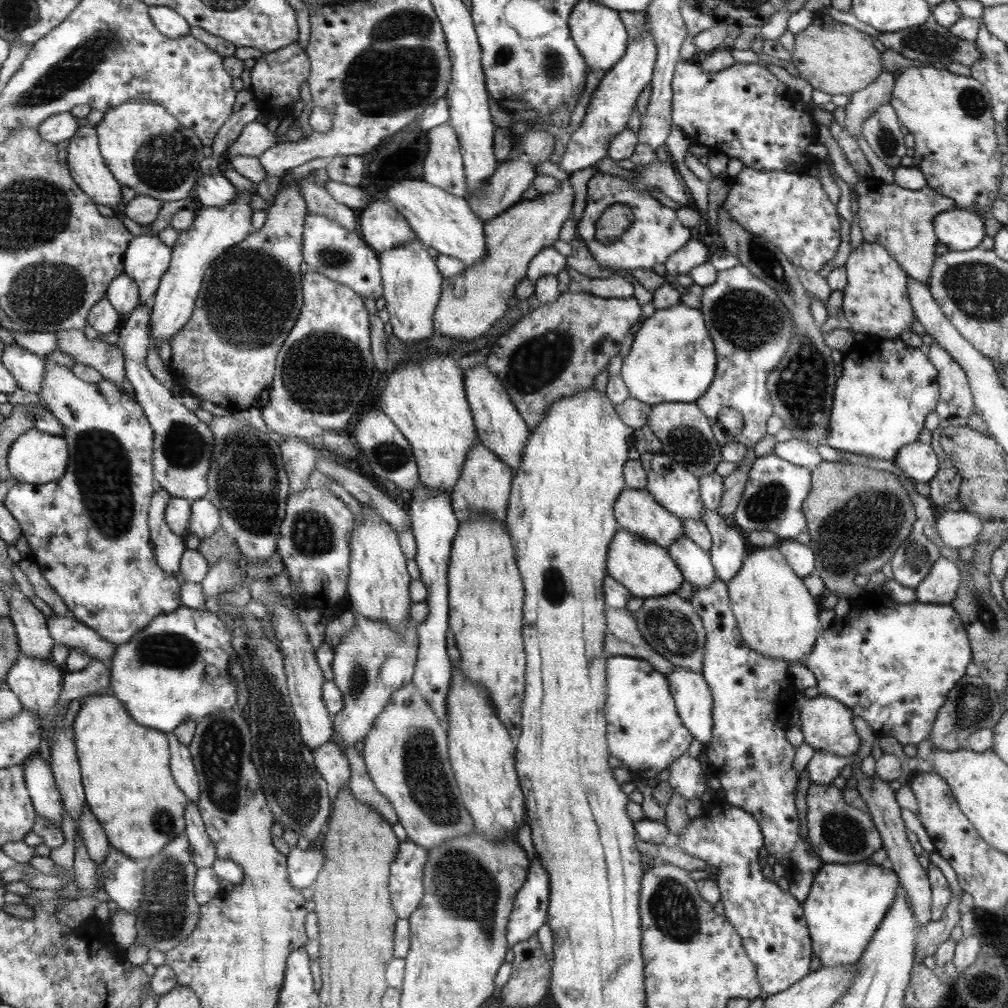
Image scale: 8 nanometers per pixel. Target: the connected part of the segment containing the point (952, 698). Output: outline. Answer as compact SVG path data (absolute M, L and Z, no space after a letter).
M964 675L948 692L947 699L933 722L932 734L928 736L928 739L931 740L934 750L944 749L945 752L955 752L955 750L965 747L969 735L976 730L995 727L1002 714L997 692L991 690L979 675Z

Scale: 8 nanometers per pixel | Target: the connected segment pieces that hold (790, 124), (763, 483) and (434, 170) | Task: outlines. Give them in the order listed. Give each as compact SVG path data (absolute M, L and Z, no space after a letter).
M695 60L687 62L677 62L674 67L672 75L672 82L670 83L672 92L672 108L671 108L671 124L675 124L677 128L685 135L685 138L692 143L699 143L706 146L711 154L721 153L725 154L727 158L736 158L741 161L743 167L760 170L760 172L771 172L771 170L781 170L787 173L799 173L806 175L818 162L809 152L808 147L817 144L817 123L811 120L809 110L803 110L803 104L799 102L797 94L789 92L786 86L781 82L777 82L773 78L773 74L767 70L766 66L759 66L759 64L744 64L736 62L732 67L725 68L719 72L705 72L700 68L699 63Z
M773 452L756 457L749 467L748 482L733 514L733 522L746 533L773 532L779 541L793 540L807 529L803 504L811 488L810 469L791 464Z
M447 122L430 128L425 136L427 153L423 159L422 180L453 196L465 197L467 184L456 129Z

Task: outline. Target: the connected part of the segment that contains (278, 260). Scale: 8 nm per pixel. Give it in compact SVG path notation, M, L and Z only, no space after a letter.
M289 182L285 189L280 188L265 212L261 228L252 230L245 240L221 252L210 262L200 284L191 319L169 340L169 369L175 385L197 400L212 402L231 413L258 405L259 392L271 382L271 376L275 374L276 356L288 332L295 326L302 305L297 272L299 264L304 261L301 260L301 230L304 230L307 210L298 182Z

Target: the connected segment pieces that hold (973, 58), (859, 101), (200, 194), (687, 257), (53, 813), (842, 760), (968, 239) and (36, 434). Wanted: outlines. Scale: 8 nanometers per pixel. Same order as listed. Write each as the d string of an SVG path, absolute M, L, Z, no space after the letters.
M929 16L929 20L925 21L925 24L905 28L898 32L879 33L875 39L883 43L887 50L897 52L910 60L917 60L921 65L928 64L932 66L934 63L941 63L947 66L954 63L970 68L982 58L982 53L978 50L975 41L966 42L953 36L949 28L938 25L933 16Z
M885 70L875 82L851 95L851 102L845 108L843 129L855 138L855 142L861 134L863 119L867 119L879 106L889 103L895 80L893 74Z
M200 174L196 185L194 186L196 199L202 207L221 207L233 203L237 198L237 191L228 182L223 175Z
M696 239L688 240L679 251L669 255L664 262L665 272L674 277L679 274L687 275L693 267L703 264L708 258L709 253L705 245Z
M37 749L25 760L25 780L37 814L61 827L63 822L63 800L52 763L43 758Z
M817 750L813 753L807 765L805 765L805 772L809 782L813 784L831 785L835 776L838 776L840 770L846 764L850 767L855 762L857 756L837 756L831 752Z
M953 209L935 218L936 238L949 251L963 252L975 248L983 238L983 222L976 213Z
M35 428L21 435L9 453L8 465L12 476L19 483L47 484L58 481L68 471L72 453L69 452L68 440L54 434L49 434Z

